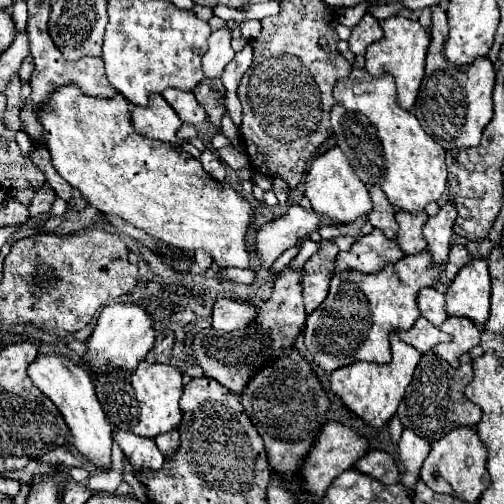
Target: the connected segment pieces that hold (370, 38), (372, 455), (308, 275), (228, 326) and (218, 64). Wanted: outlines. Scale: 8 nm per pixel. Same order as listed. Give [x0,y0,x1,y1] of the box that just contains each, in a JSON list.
[[348,14,382,54],[354,450,400,484],[300,240,340,314],[212,298,256,332],[204,28,234,80]]

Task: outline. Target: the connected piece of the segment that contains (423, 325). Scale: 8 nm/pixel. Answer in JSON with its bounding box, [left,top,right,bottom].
[398,318,450,354]

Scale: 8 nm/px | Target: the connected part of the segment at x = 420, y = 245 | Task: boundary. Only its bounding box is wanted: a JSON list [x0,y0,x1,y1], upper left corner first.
[396,212,428,254]

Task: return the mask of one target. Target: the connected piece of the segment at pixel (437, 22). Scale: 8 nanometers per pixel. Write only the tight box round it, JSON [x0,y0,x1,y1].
[412,6,496,150]

